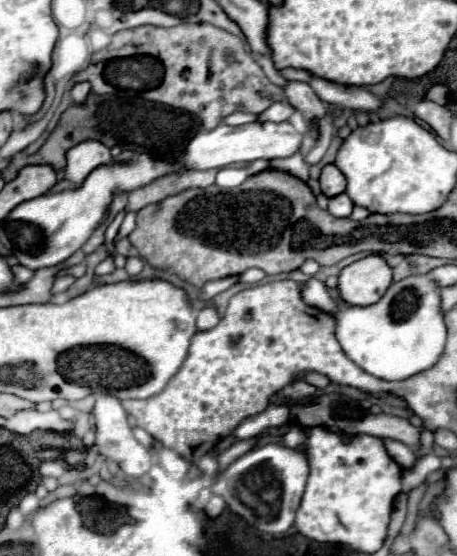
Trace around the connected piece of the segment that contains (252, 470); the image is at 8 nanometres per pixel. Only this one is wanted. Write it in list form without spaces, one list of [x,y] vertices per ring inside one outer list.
[[[266,443],[258,451],[248,451],[236,459],[214,483],[214,493],[222,495],[226,505],[254,525],[260,533],[284,533],[292,527],[302,491],[306,487],[310,465],[306,463],[306,447],[282,447],[282,443]]]

